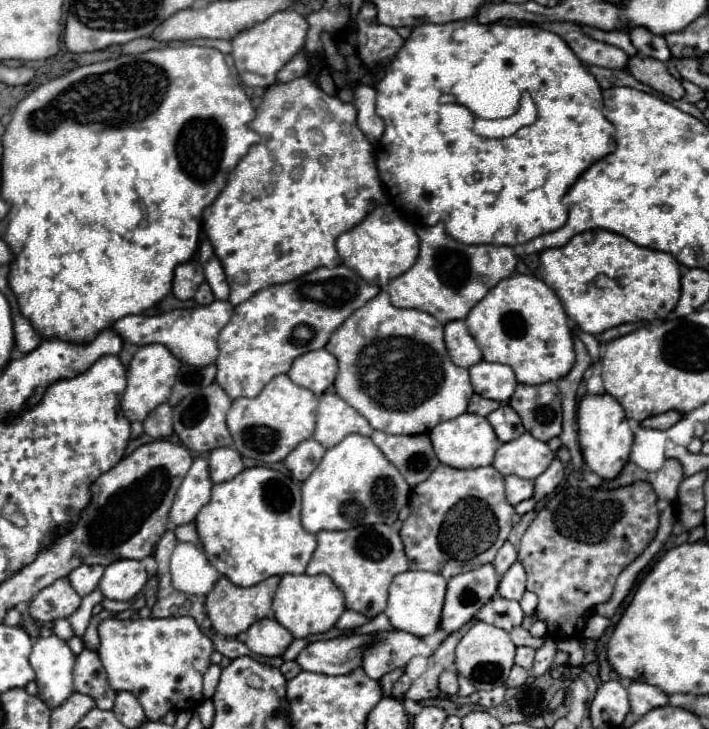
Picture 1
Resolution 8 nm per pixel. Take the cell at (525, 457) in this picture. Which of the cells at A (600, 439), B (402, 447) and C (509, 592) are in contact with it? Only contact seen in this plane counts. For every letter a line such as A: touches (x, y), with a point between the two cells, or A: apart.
A: apart
B: apart
C: apart

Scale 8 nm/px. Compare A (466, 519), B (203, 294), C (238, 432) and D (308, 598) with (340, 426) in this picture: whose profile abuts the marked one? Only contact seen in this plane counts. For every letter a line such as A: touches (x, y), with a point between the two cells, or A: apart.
A: apart
B: apart
C: touches (315, 424)
D: apart

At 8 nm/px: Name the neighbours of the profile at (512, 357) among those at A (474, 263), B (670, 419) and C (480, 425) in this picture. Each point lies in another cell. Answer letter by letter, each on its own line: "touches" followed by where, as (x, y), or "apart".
A: touches (487, 292)
B: apart
C: apart

